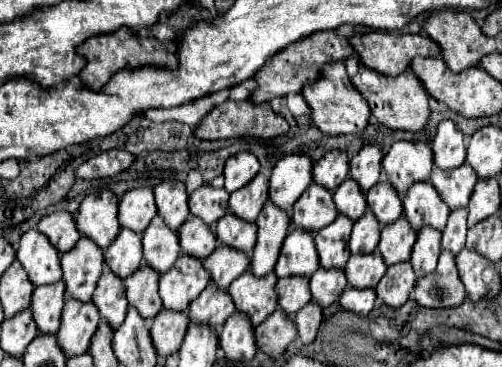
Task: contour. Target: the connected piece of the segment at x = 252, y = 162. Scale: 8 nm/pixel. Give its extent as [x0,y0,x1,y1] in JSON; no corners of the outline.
[225,153,259,193]

